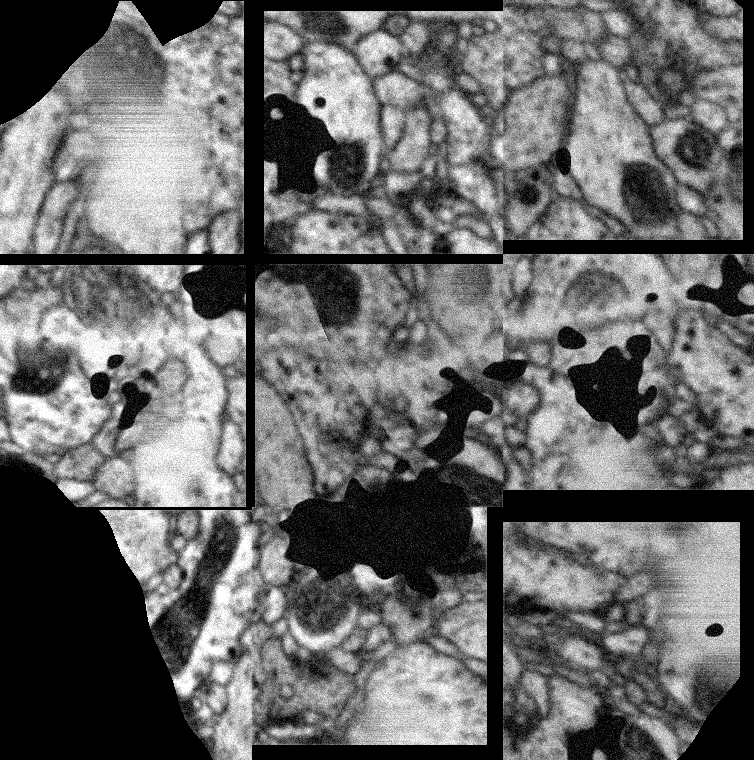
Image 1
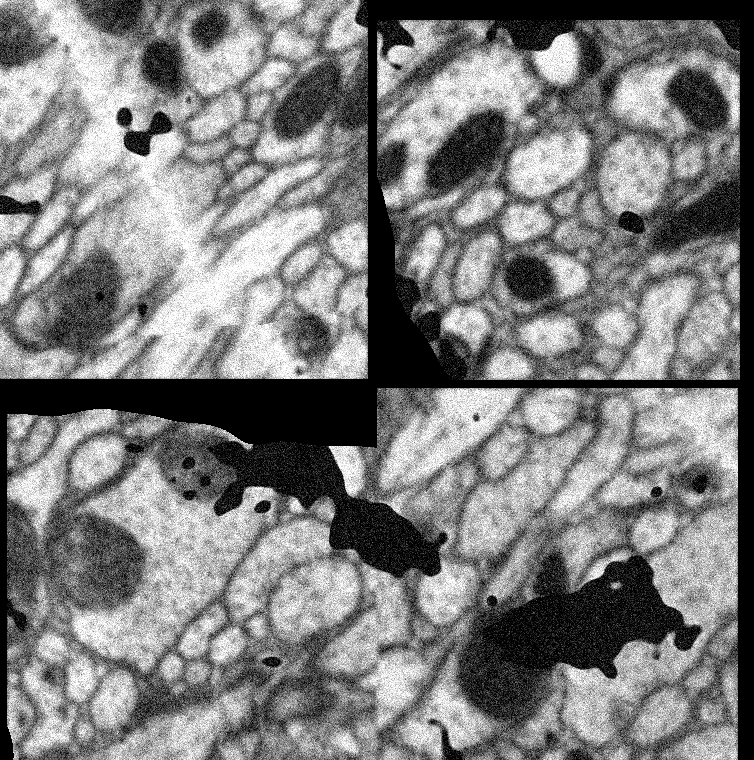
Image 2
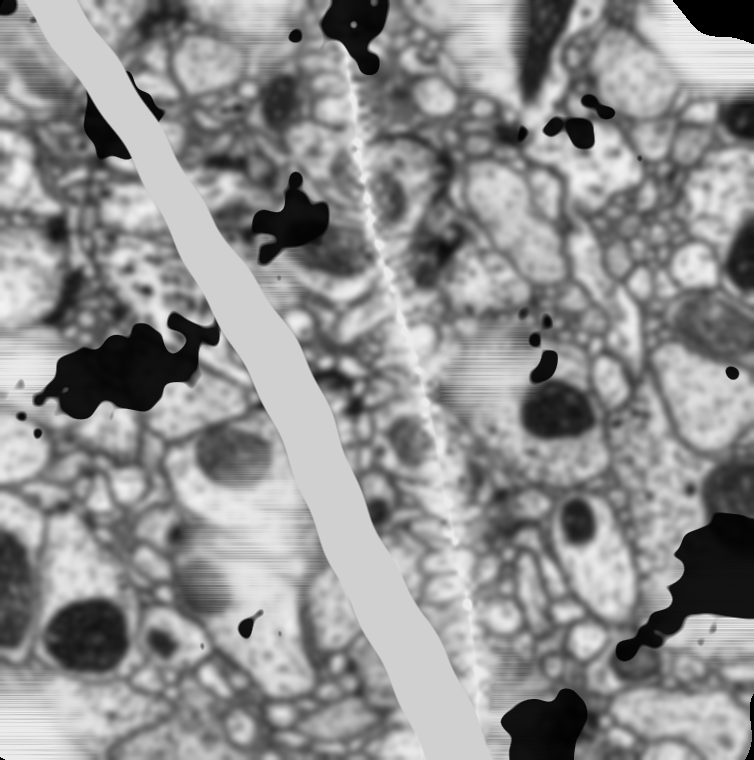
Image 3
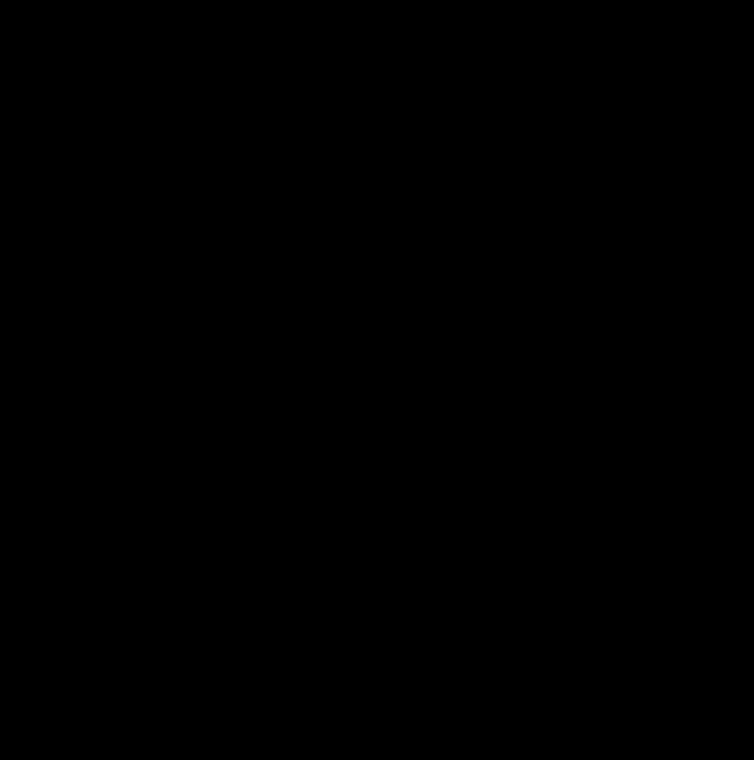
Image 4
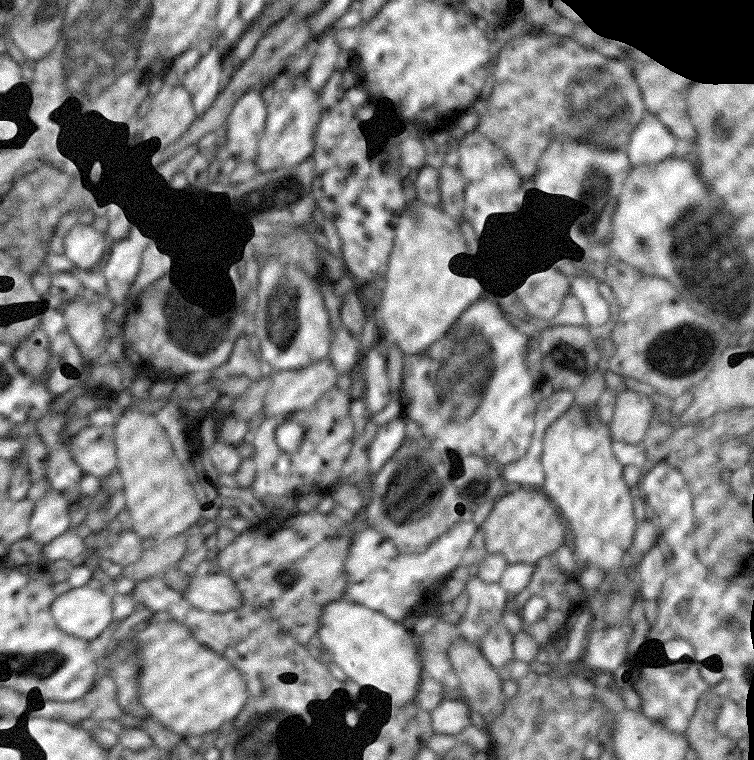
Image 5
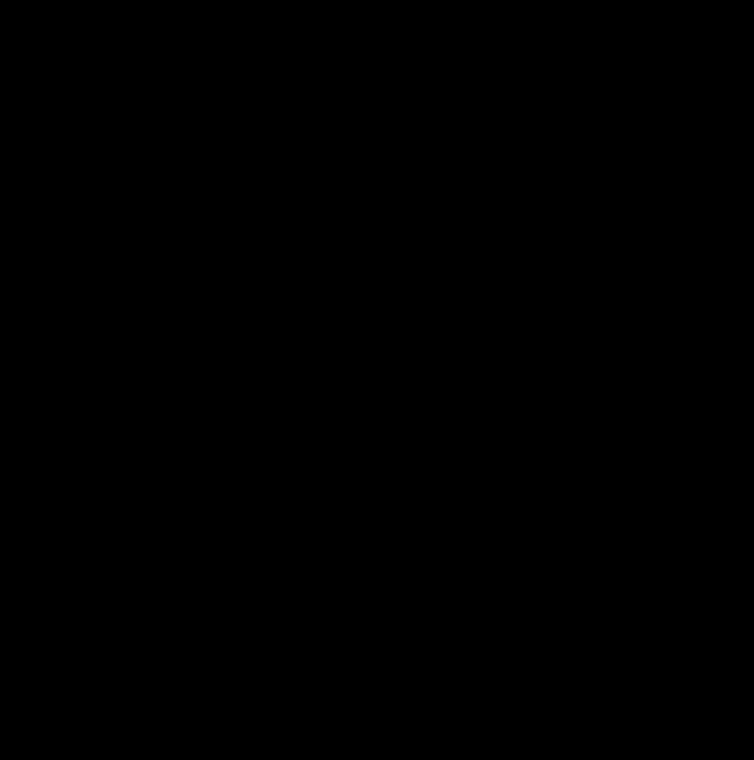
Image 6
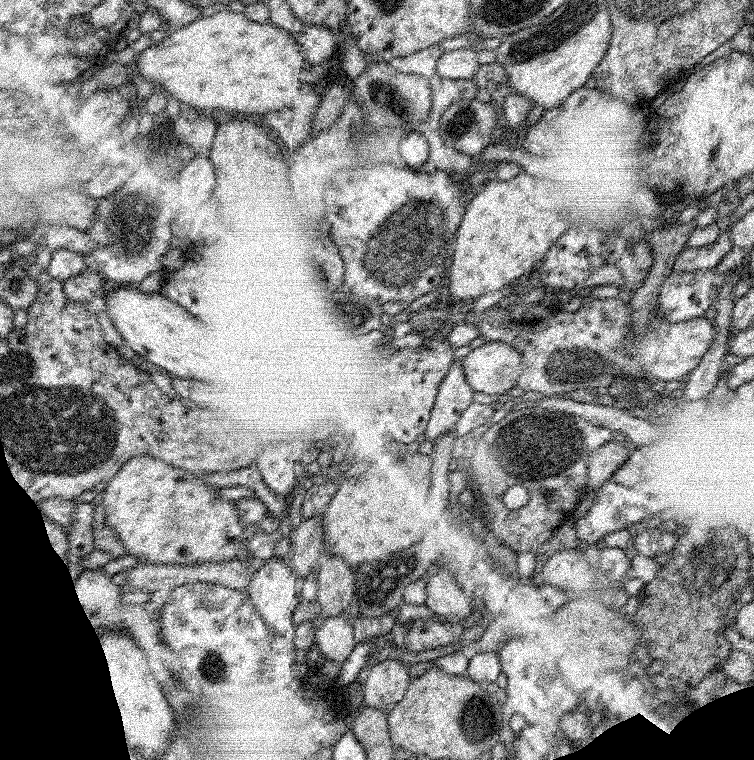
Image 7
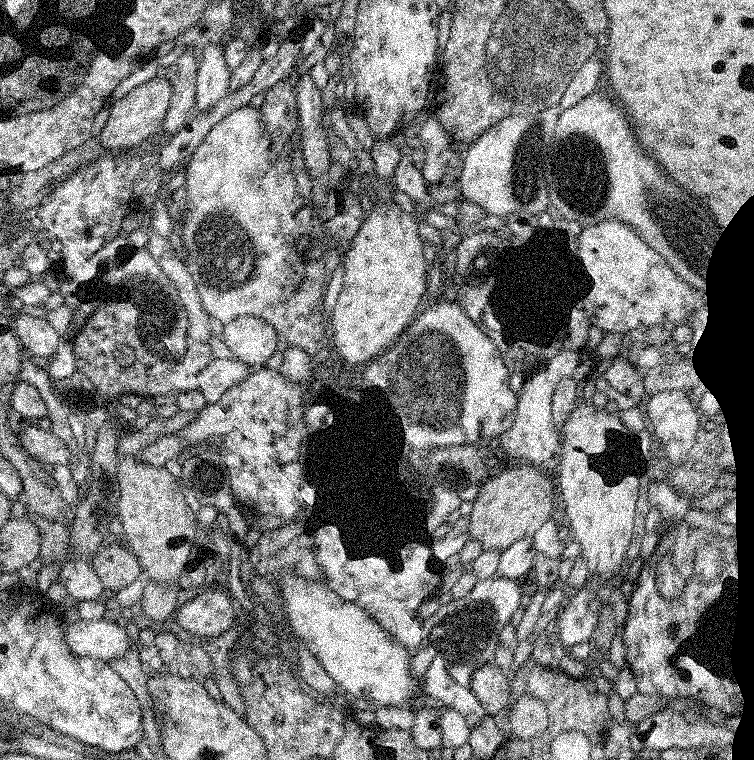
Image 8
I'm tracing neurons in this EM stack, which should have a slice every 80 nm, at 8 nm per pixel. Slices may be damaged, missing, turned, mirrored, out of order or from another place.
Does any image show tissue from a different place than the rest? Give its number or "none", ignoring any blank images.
2

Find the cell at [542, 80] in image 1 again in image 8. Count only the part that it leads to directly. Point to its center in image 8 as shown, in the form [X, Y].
[505, 509]

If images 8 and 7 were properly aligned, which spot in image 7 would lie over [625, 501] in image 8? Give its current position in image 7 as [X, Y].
[181, 39]

